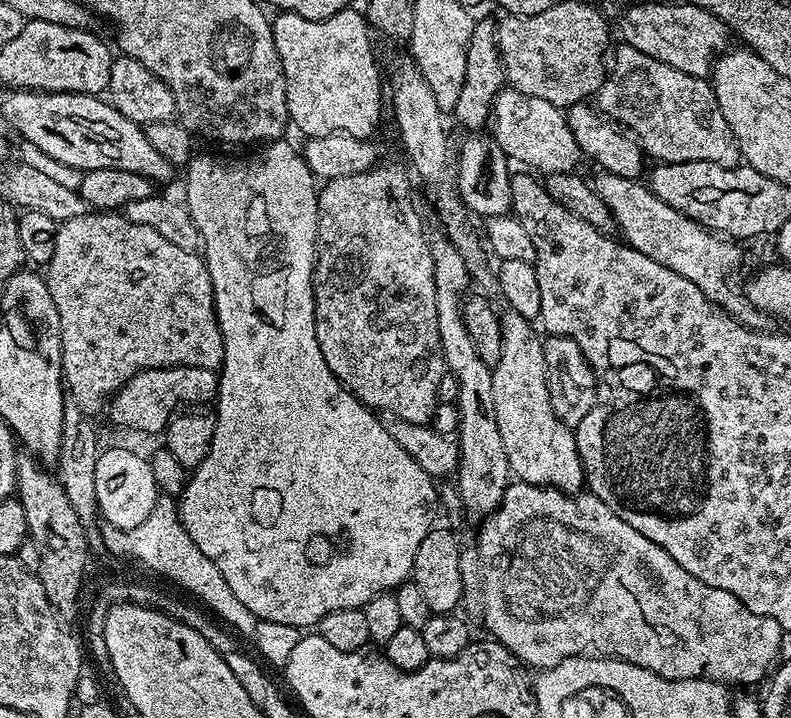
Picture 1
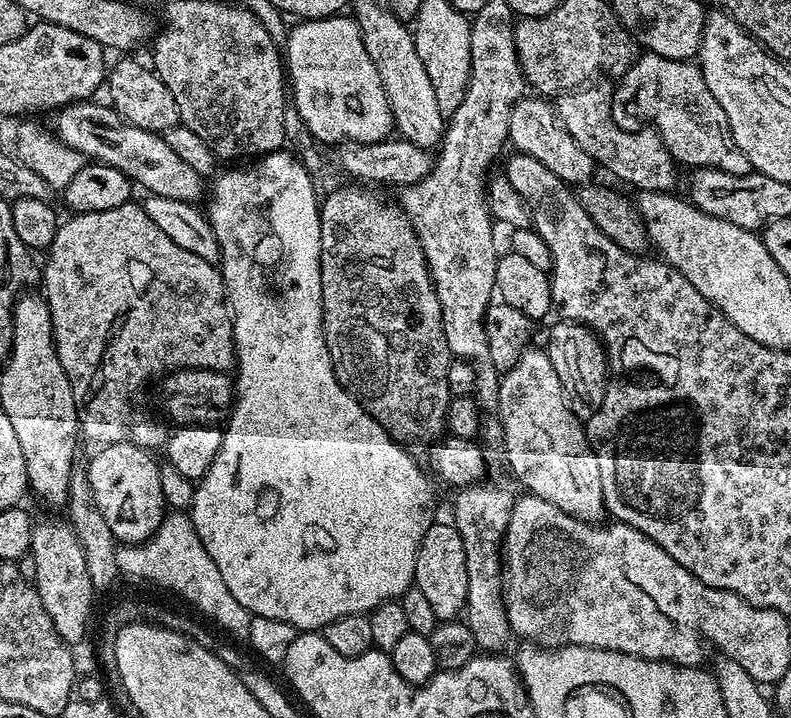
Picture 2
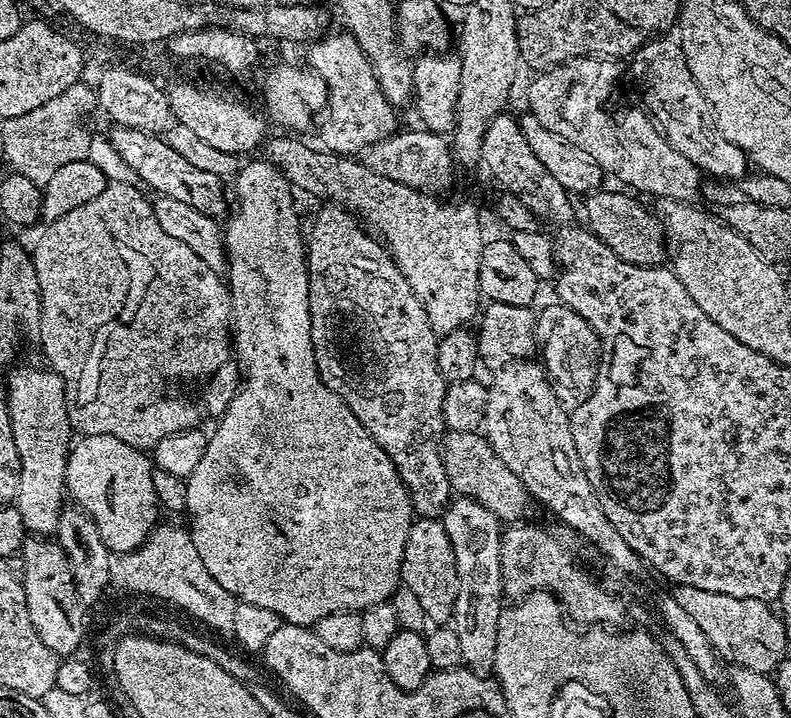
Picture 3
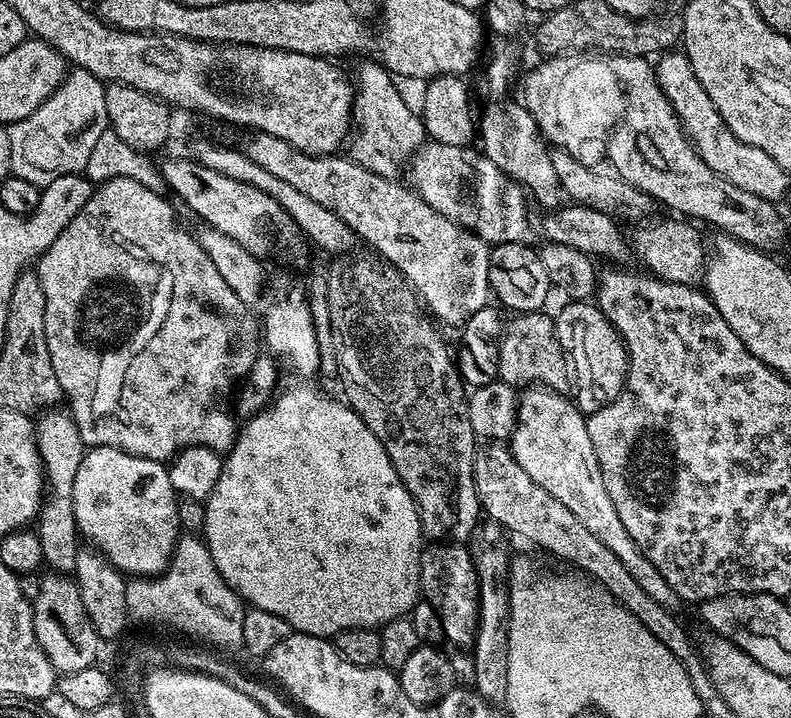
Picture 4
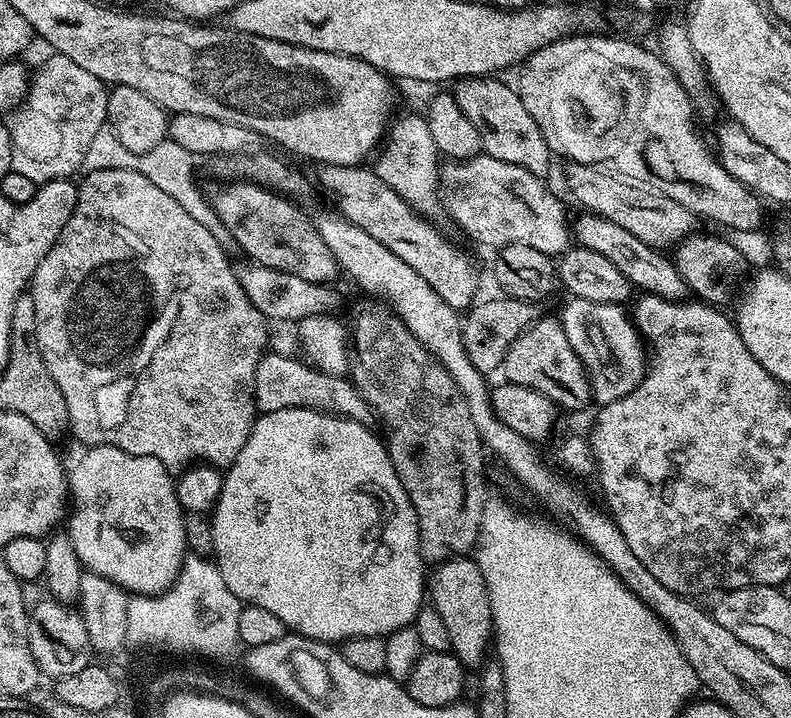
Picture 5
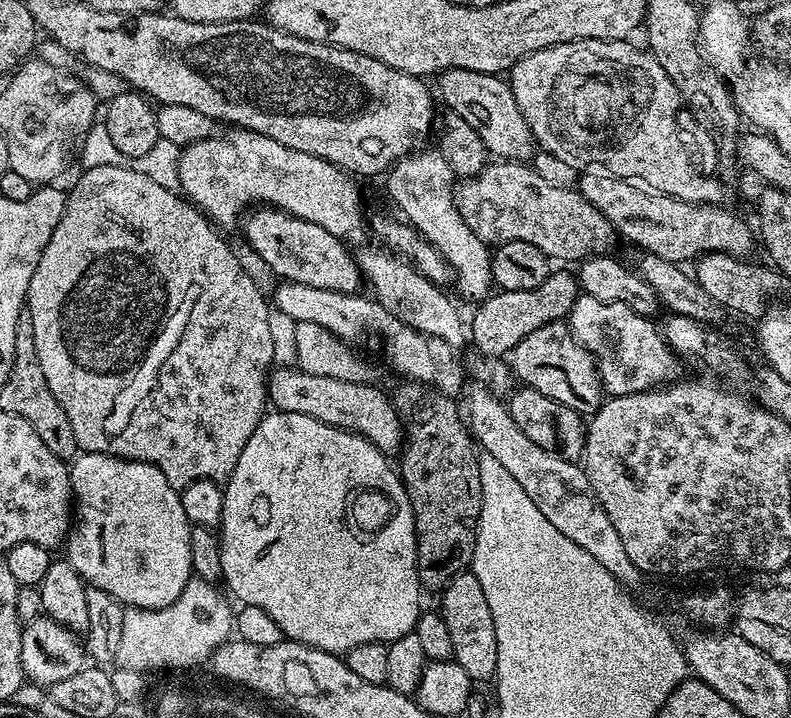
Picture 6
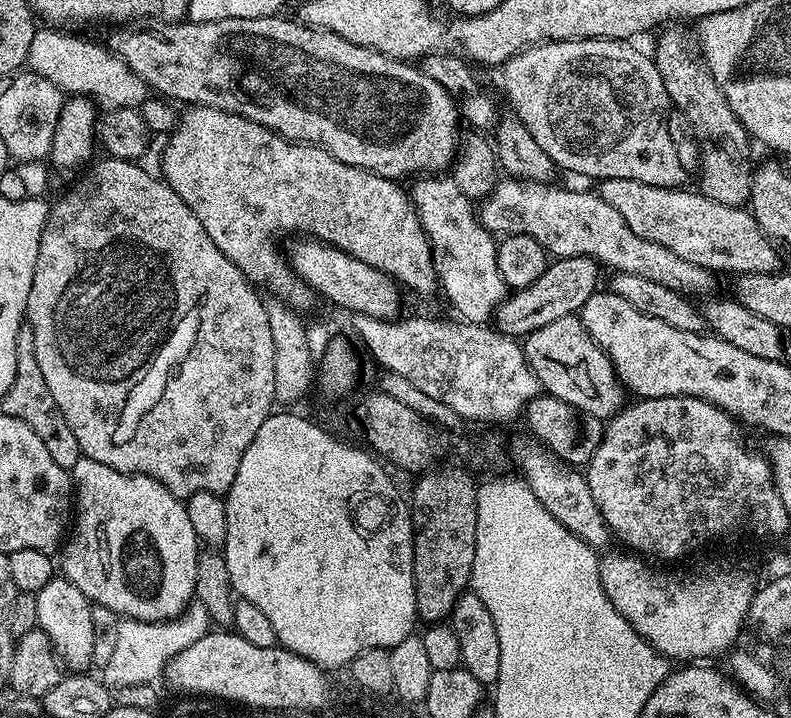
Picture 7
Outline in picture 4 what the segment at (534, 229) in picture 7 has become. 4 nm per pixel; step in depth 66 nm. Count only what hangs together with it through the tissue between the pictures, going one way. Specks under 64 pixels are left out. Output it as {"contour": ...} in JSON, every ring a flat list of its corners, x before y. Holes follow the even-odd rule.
{"contour":[[425,142,416,152,412,154,410,163,406,168,406,176,408,172,407,183,411,185,414,191,419,194,427,204,434,210,438,210,438,214,442,214,448,220,453,220,455,224,461,224,463,228,469,228,470,231,475,232,477,236,481,236,489,246,497,244,518,244,527,241,528,236,528,204,530,205,529,197,522,185,514,178,510,178,498,166,494,166,494,162,490,162,490,158,486,158,483,151,477,150,475,147,469,146,463,148,462,146,446,146,445,144,438,144,435,142]]}

